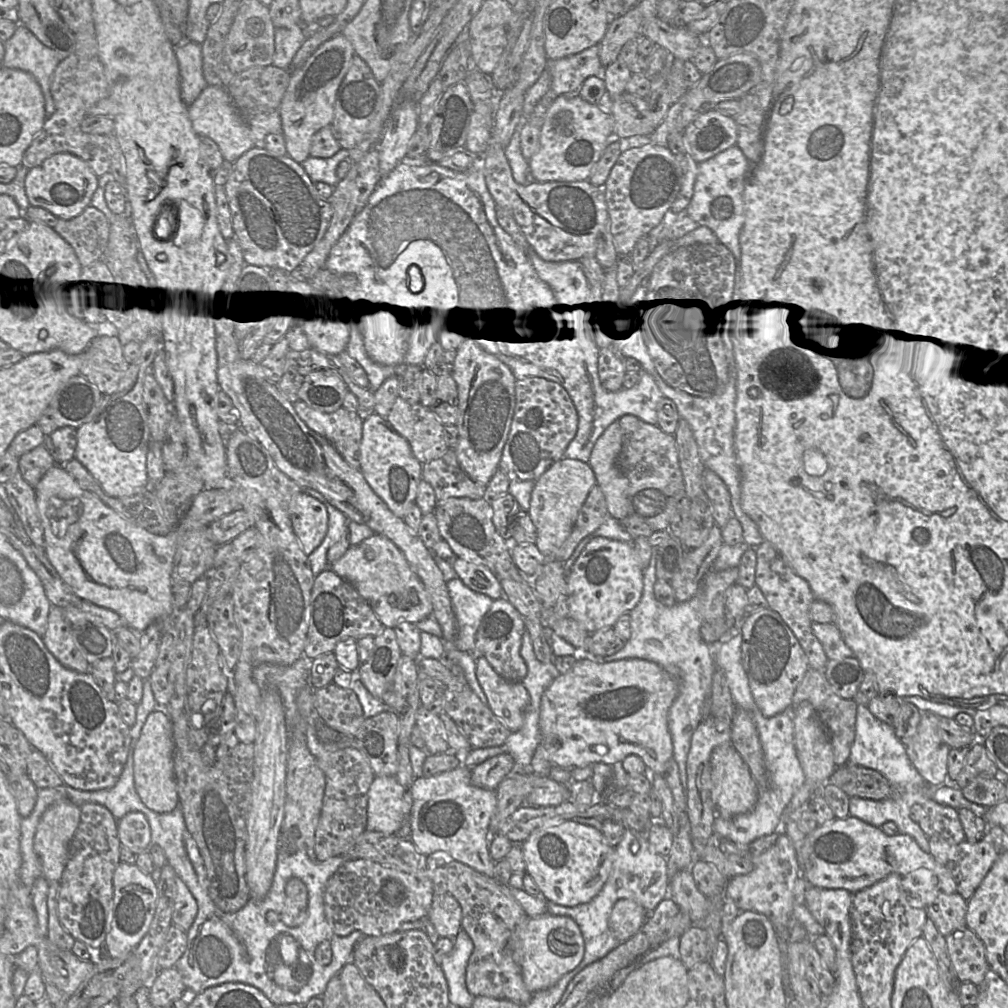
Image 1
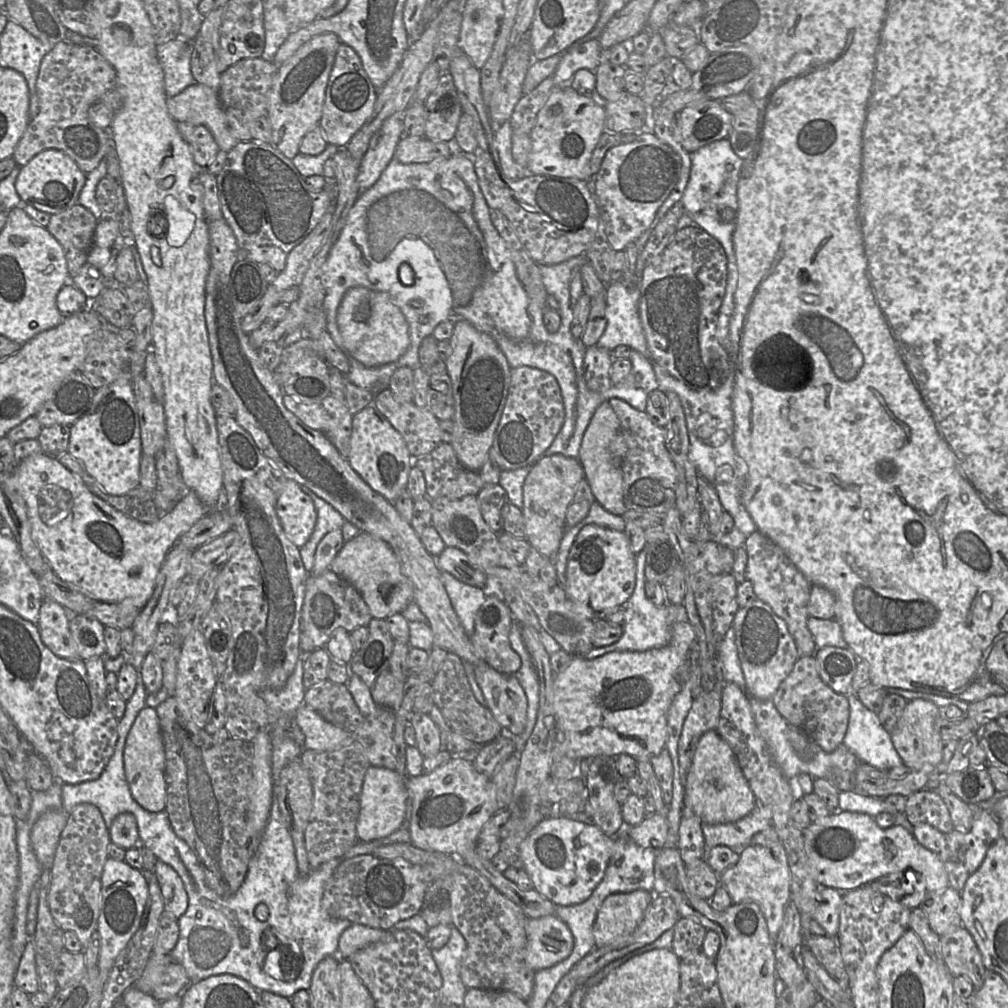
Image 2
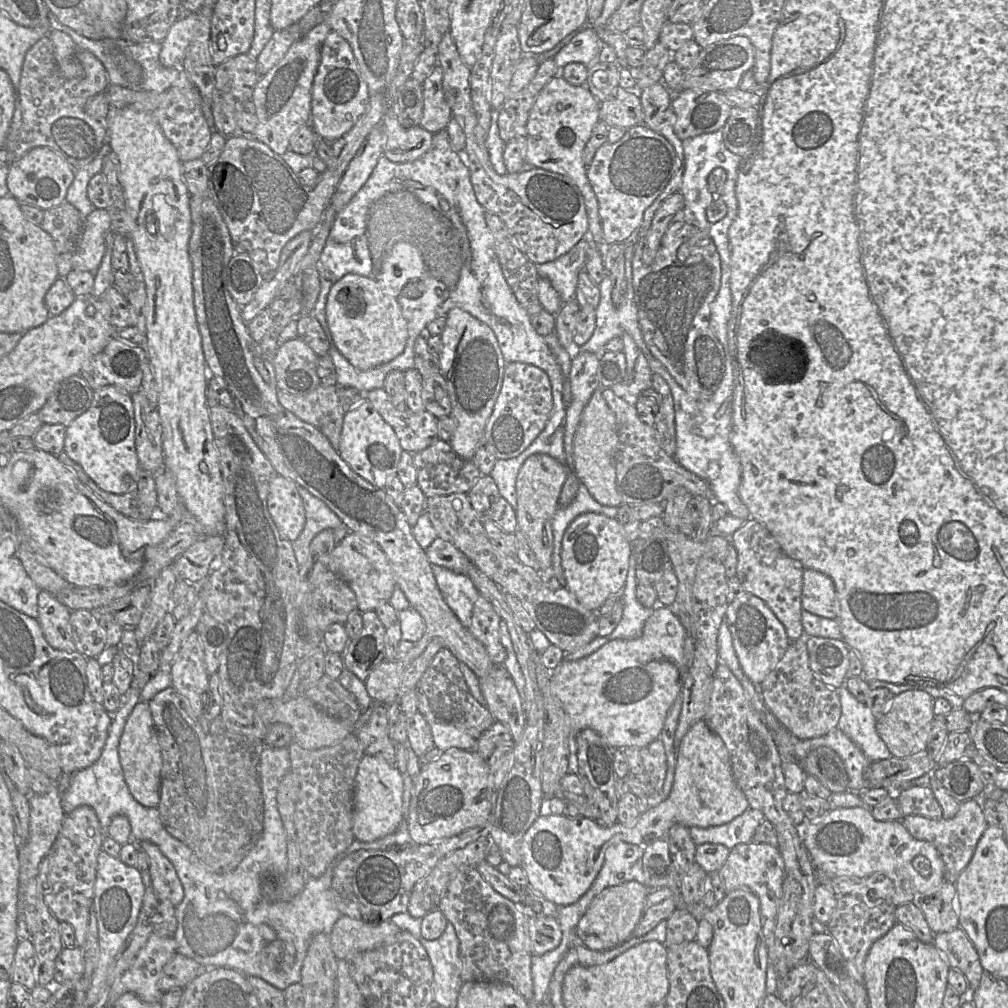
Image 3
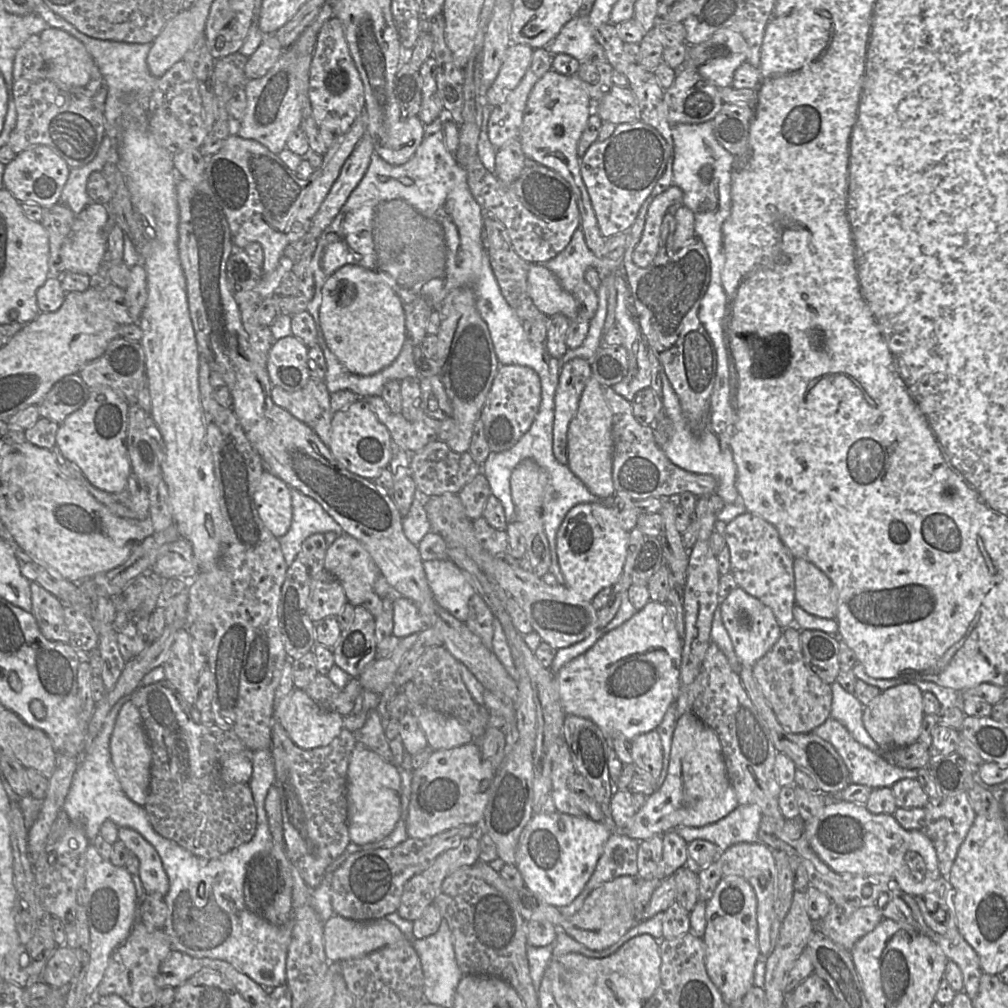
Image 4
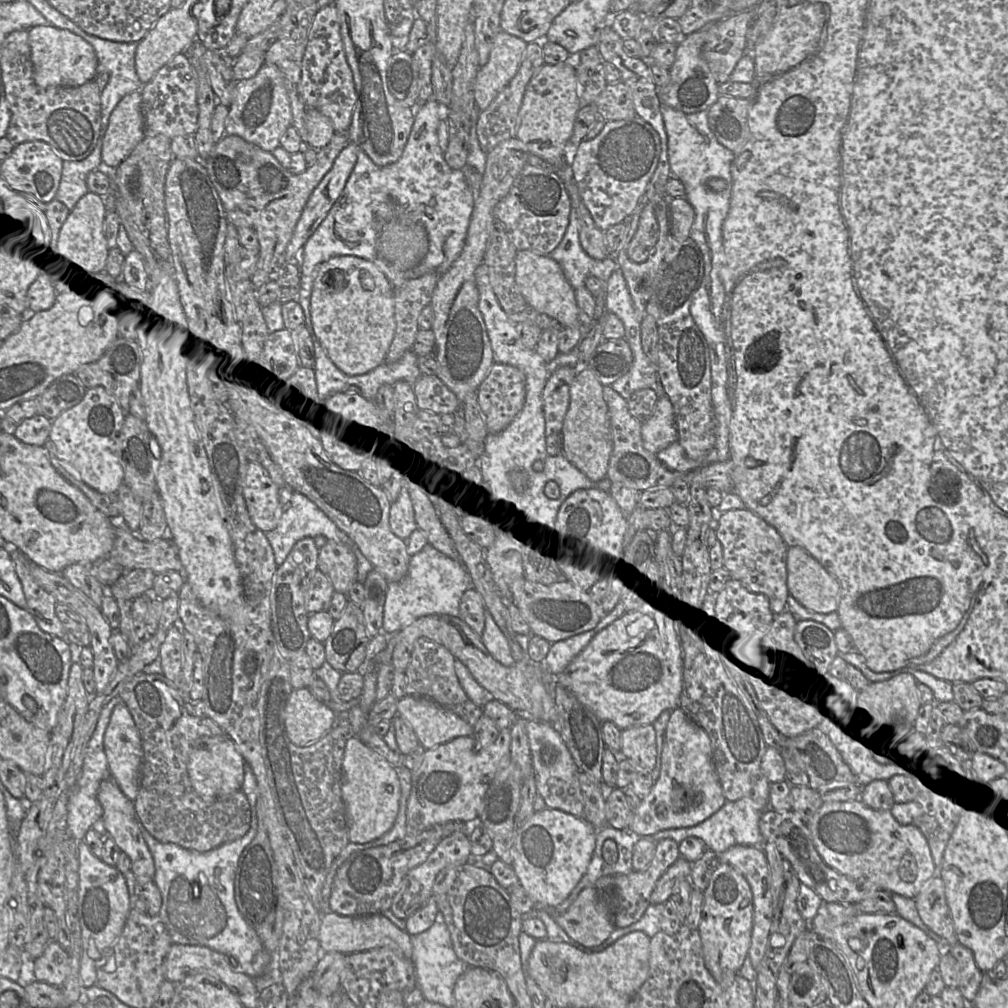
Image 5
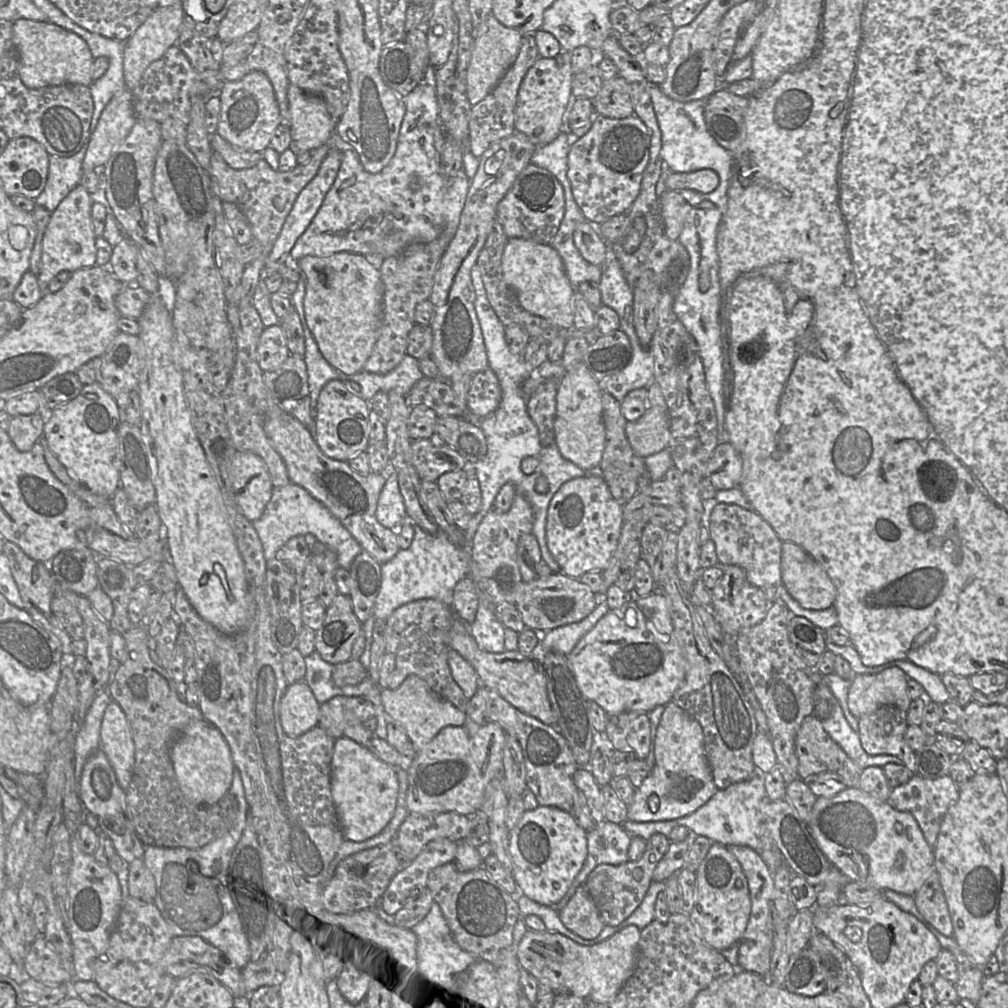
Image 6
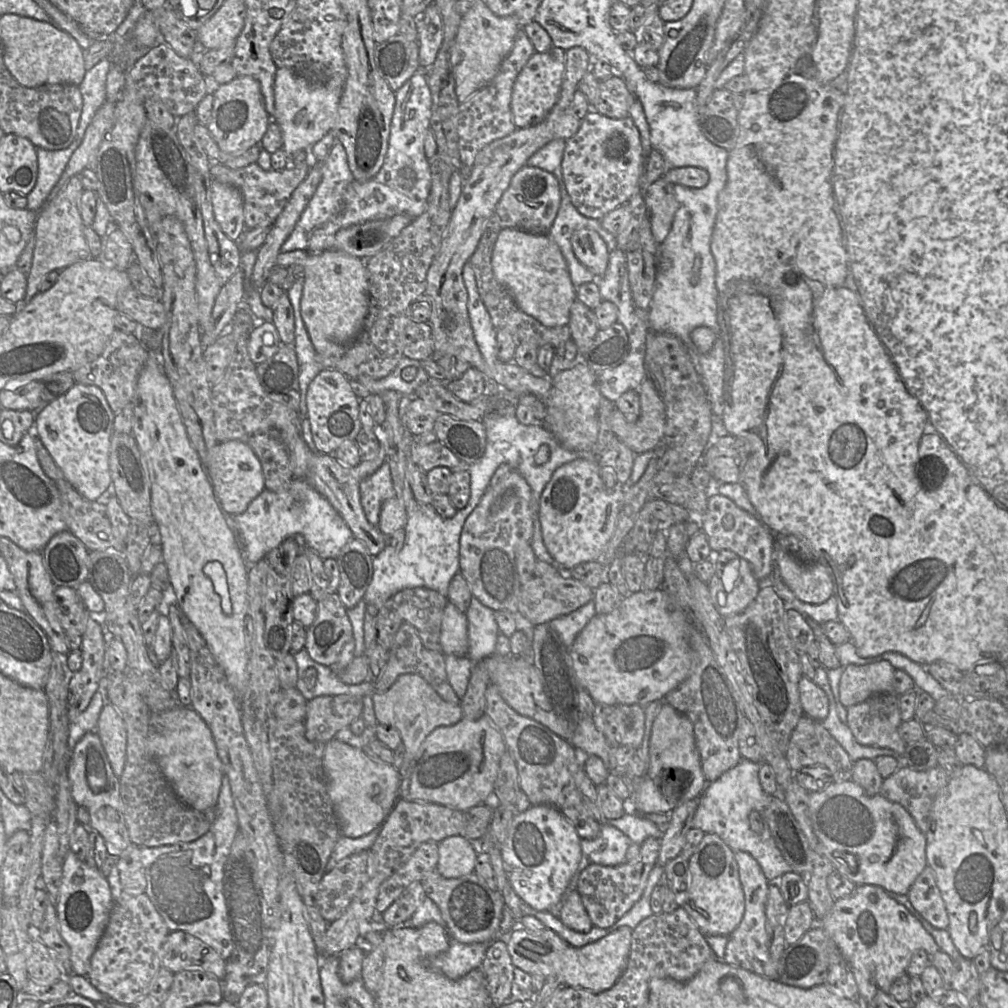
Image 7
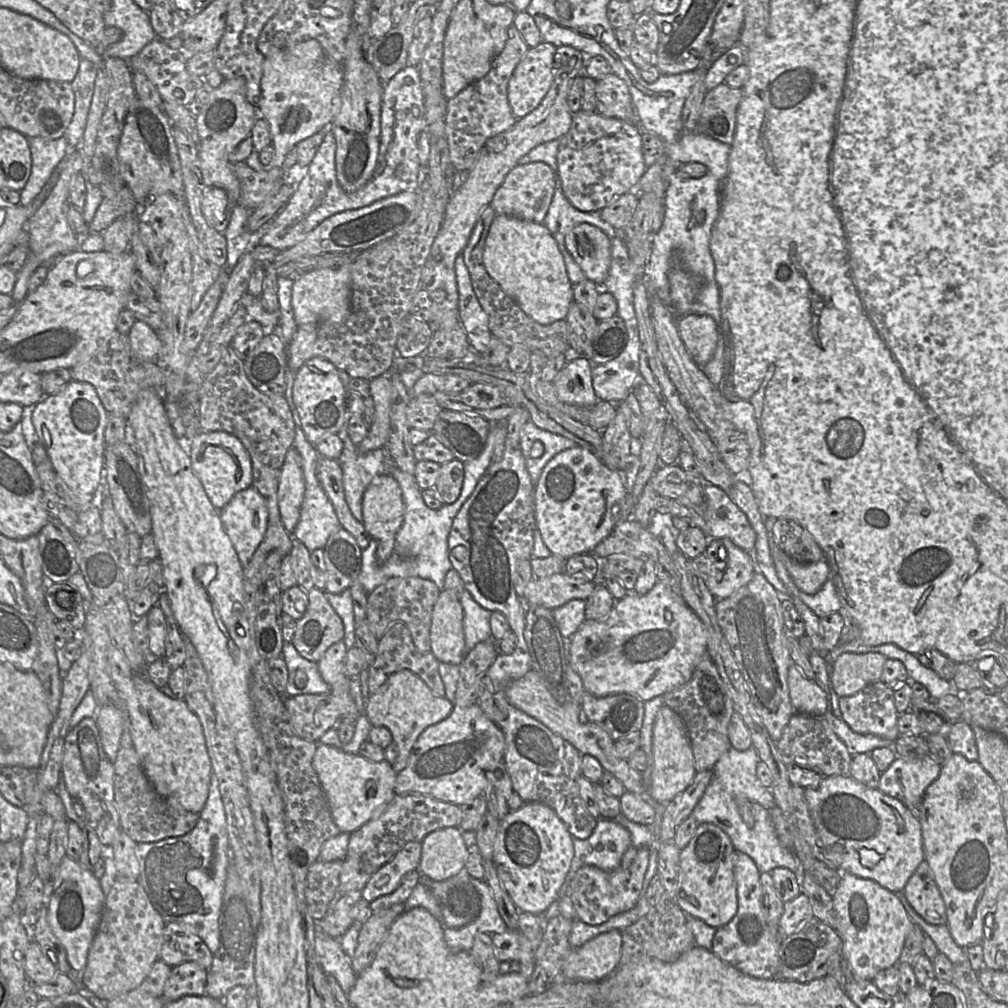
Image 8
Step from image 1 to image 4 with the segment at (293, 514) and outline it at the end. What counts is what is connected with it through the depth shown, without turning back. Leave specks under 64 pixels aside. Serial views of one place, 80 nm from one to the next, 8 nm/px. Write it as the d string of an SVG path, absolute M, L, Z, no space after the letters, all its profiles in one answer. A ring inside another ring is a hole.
M265 470L255 492L255 503L268 530L277 538L285 535L292 521L291 487Z

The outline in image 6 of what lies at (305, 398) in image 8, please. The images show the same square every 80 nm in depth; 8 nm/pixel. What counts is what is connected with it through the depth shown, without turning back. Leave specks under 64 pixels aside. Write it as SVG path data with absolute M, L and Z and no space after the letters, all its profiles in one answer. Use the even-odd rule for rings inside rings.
M330 380L320 391L313 412L313 435L327 457L347 462L365 452L370 439L370 414L373 412L369 403L354 394L346 383Z

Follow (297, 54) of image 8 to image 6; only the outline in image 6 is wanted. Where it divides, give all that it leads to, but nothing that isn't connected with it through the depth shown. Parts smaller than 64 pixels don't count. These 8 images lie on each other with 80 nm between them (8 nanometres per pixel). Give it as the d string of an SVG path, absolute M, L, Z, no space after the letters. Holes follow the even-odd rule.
M290 83L287 89L293 149L297 154L326 144L335 134L335 122L323 98L307 94Z

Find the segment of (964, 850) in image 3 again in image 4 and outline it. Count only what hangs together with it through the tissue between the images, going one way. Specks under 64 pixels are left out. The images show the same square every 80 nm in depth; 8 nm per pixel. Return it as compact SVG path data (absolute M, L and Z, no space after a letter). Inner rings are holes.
M965 791L958 792L955 795L942 795L940 798L929 800L929 803L924 807L898 807L893 815L904 829L920 831L932 841L937 854L940 874L948 879L958 850L973 825L977 814Z

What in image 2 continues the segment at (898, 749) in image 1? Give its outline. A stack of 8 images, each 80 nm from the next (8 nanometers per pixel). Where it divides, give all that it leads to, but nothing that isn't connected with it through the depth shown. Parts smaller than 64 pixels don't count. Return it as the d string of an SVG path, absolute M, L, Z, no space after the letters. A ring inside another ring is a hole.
M853 693L848 694L847 699L850 715L843 744L861 763L880 770L904 766L890 734L881 725L877 714L867 709ZM841 791L839 793L839 810L865 813L873 818L880 813L887 812L895 817L896 824L904 826L912 833L913 825L907 819L905 811L901 812L883 798L860 795L854 791Z

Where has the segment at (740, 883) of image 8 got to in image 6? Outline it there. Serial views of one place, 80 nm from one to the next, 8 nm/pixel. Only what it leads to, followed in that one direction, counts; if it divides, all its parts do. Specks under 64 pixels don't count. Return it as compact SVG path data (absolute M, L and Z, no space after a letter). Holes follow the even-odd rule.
M726 846L739 862L748 881L751 899L751 913L743 937L737 944L737 965L739 969L765 975L770 969L773 939L771 902L775 892L774 874L772 874L762 857L752 848L746 846Z

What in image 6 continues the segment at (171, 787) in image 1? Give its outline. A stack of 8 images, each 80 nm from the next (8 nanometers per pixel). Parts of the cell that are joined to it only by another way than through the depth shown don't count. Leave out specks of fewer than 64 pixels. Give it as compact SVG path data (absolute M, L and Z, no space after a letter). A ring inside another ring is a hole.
M114 701L105 710L100 741L100 749L109 760L119 785L126 791L132 779L135 747L129 721L122 708Z

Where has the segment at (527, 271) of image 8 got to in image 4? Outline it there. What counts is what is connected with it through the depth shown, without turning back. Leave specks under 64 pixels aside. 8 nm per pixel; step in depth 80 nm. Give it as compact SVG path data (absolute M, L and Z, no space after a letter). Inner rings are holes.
M530 264L527 291L536 307L548 317L577 317L578 307L573 294L565 291L556 276L543 264Z

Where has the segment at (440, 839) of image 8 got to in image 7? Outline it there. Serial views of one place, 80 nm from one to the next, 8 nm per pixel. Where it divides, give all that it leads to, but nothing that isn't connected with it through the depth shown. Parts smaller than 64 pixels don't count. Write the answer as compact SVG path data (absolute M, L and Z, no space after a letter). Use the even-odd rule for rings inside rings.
M462 835L450 836L438 843L437 871L445 878L459 878L474 872L477 853Z

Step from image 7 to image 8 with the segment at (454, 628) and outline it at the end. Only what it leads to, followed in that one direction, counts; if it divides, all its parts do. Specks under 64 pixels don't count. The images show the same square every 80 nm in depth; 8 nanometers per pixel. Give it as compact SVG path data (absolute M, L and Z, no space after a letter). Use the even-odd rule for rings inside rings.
M443 589L434 605L430 628L431 652L439 662L459 665L465 654L464 611L460 599Z

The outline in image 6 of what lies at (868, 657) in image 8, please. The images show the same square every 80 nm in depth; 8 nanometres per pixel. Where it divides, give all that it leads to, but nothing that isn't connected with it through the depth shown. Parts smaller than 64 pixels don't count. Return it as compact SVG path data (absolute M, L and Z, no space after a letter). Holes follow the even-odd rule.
M890 666L875 674L857 674L848 693L850 712L858 719L884 705L893 705L905 713L911 698L907 692L908 676L899 667Z

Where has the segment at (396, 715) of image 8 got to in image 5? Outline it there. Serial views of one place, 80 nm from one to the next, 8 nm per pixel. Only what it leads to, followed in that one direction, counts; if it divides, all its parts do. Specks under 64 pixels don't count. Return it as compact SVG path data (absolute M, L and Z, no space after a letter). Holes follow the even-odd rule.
M415 696L398 699L398 716L410 723L420 745L435 748L461 736L473 736L474 730L459 715L435 702Z

